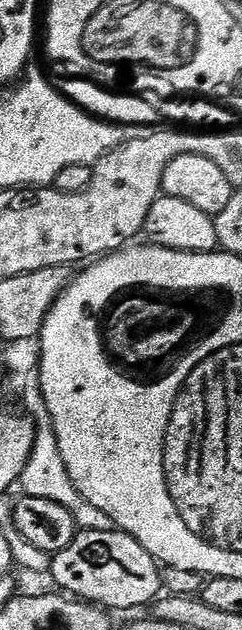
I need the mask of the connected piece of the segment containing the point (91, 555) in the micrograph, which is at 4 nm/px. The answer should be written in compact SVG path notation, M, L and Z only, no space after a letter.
M117 528L112 531L84 529L75 532L72 543L68 543L64 551L53 554L49 576L54 577L55 583L59 585L55 586L71 598L88 601L107 611L138 609L146 604L149 606L163 592L159 562L155 561L151 553L144 551L144 547L140 547L132 535Z

